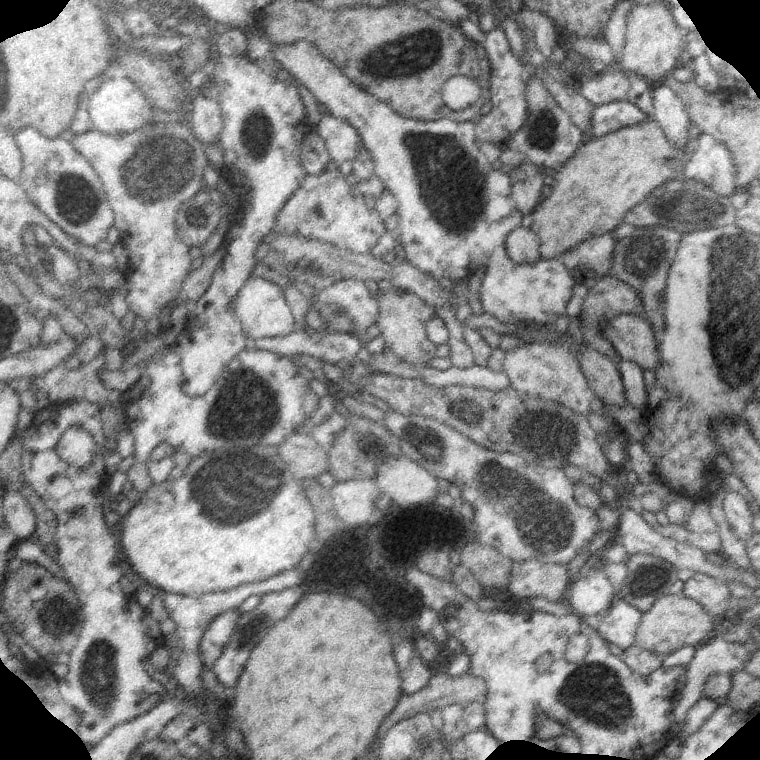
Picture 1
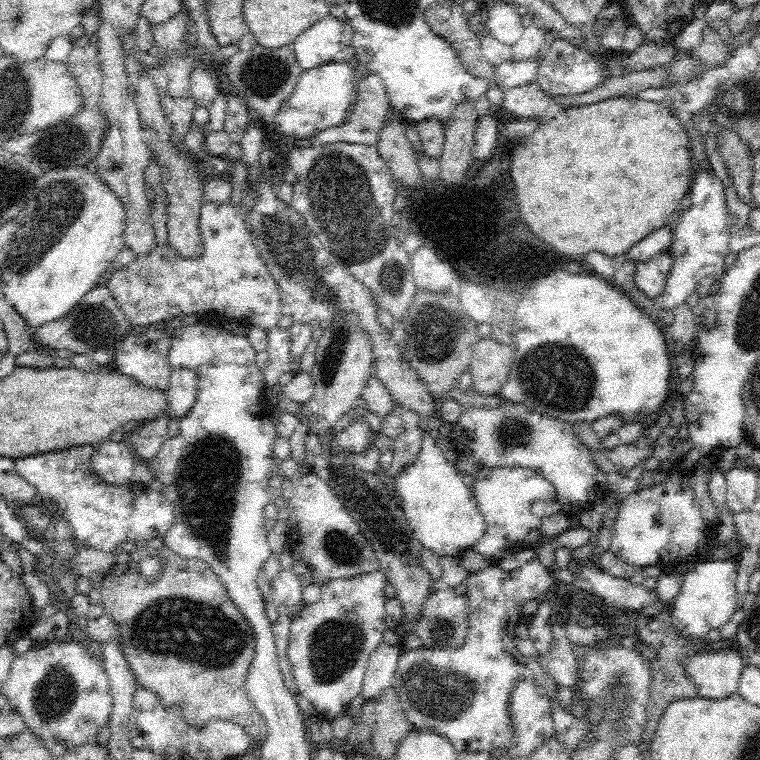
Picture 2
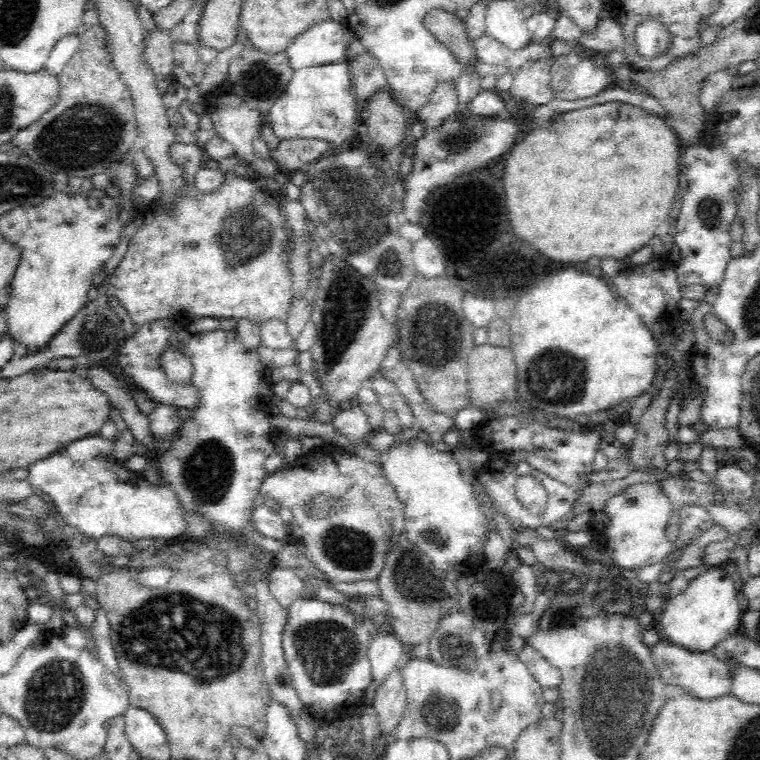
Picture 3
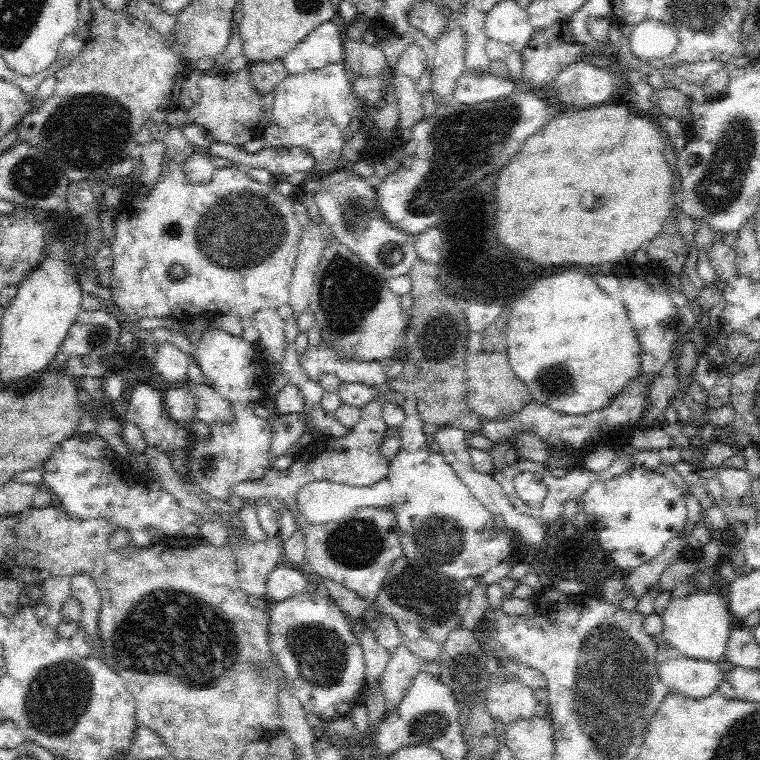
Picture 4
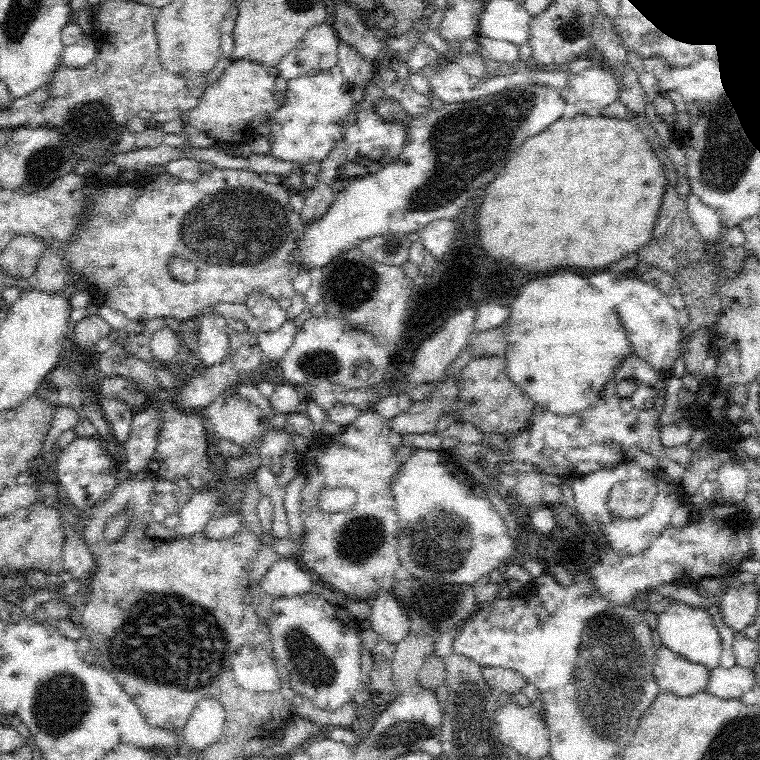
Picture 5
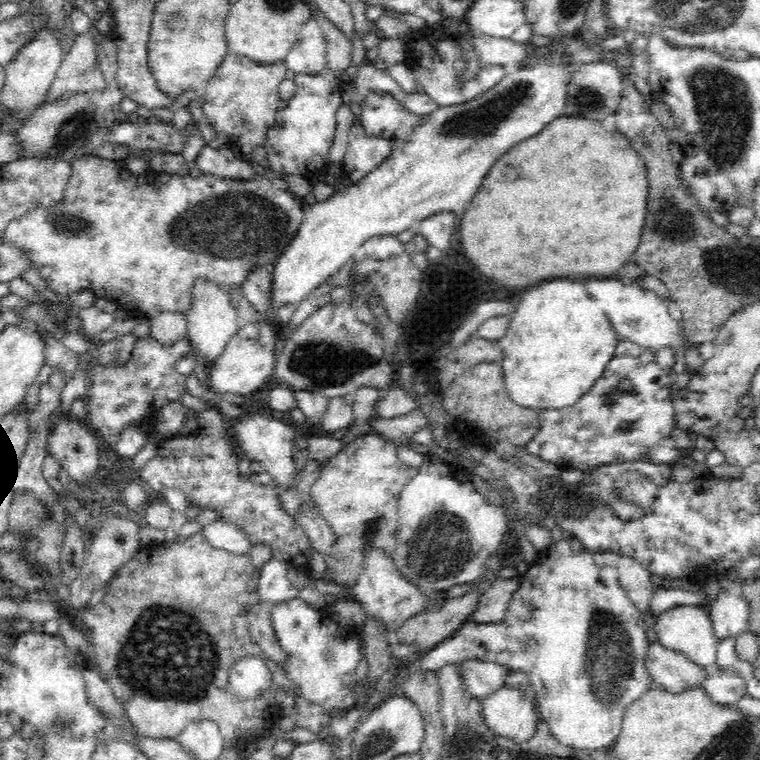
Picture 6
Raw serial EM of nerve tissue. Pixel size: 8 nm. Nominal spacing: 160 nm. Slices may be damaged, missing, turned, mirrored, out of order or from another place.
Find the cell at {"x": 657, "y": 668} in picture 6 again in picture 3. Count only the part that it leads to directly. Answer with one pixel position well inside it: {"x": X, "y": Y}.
{"x": 703, "y": 676}

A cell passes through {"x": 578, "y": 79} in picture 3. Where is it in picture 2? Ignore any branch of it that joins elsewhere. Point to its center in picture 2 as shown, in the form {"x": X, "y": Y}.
{"x": 568, "y": 70}

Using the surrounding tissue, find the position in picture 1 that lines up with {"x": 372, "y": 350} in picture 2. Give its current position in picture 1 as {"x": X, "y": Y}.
{"x": 409, "y": 394}

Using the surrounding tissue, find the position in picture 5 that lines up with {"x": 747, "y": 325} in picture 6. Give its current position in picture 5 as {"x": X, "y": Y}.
{"x": 751, "y": 321}

